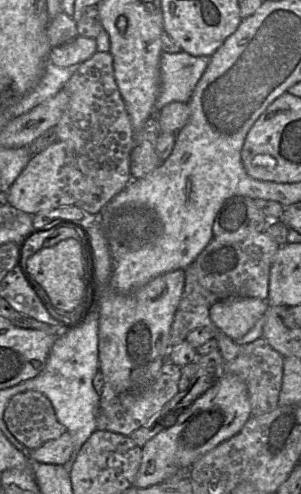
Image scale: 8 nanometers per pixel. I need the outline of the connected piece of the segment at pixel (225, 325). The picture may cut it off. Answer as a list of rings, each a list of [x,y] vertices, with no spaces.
[[[235,296],[212,304],[209,316],[216,328],[233,341],[237,341],[254,327],[267,308],[267,301]]]

